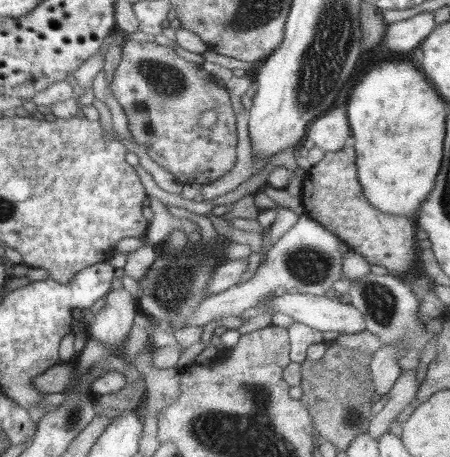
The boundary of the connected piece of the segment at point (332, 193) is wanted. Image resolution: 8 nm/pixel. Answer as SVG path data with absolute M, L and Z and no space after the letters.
M350 141L339 152L326 152L325 157L306 170L300 196L300 200L306 210L305 214L307 214L309 218L317 220L321 226L329 229L329 232L332 232L337 238L340 238L350 250L365 256L371 265L377 264L384 266L392 274L401 272L401 274L405 276L407 272L411 272L411 270L415 268L415 258L417 258L419 253L415 251L419 248L416 232L419 228L416 226L415 221L409 217L383 212L375 208L366 199L363 187L358 179L356 160L356 151Z

